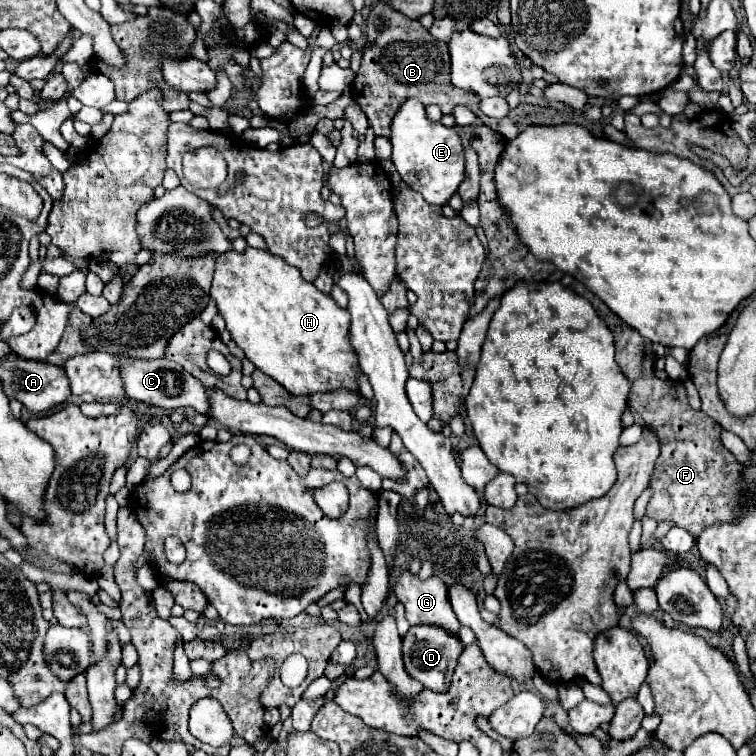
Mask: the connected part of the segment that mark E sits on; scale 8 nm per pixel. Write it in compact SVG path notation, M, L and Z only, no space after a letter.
M410 98L404 106L400 106L396 118L392 120L390 142L394 148L392 162L402 180L420 192L428 204L448 204L464 180L464 148L456 130L446 128L440 122L430 122L424 106Z

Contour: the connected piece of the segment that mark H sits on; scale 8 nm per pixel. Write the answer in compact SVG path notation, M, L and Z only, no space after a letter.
M246 248L244 254L234 250L222 254L216 258L210 296L214 298L220 316L226 320L226 328L230 330L232 340L244 350L246 358L266 376L282 384L290 394L308 396L314 392L330 392L340 388L360 392L358 354L350 344L350 314L340 308L328 294L306 282L300 276L300 270L288 266L282 258L256 248Z

